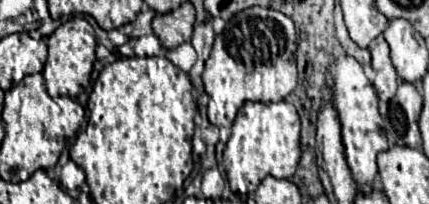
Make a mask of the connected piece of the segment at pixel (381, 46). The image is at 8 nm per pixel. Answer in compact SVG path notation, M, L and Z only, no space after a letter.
M384 39L378 41L378 45L372 47L372 69L374 69L374 87L380 97L380 101L390 101L398 87L398 77L394 71L394 65L388 55L388 43Z

